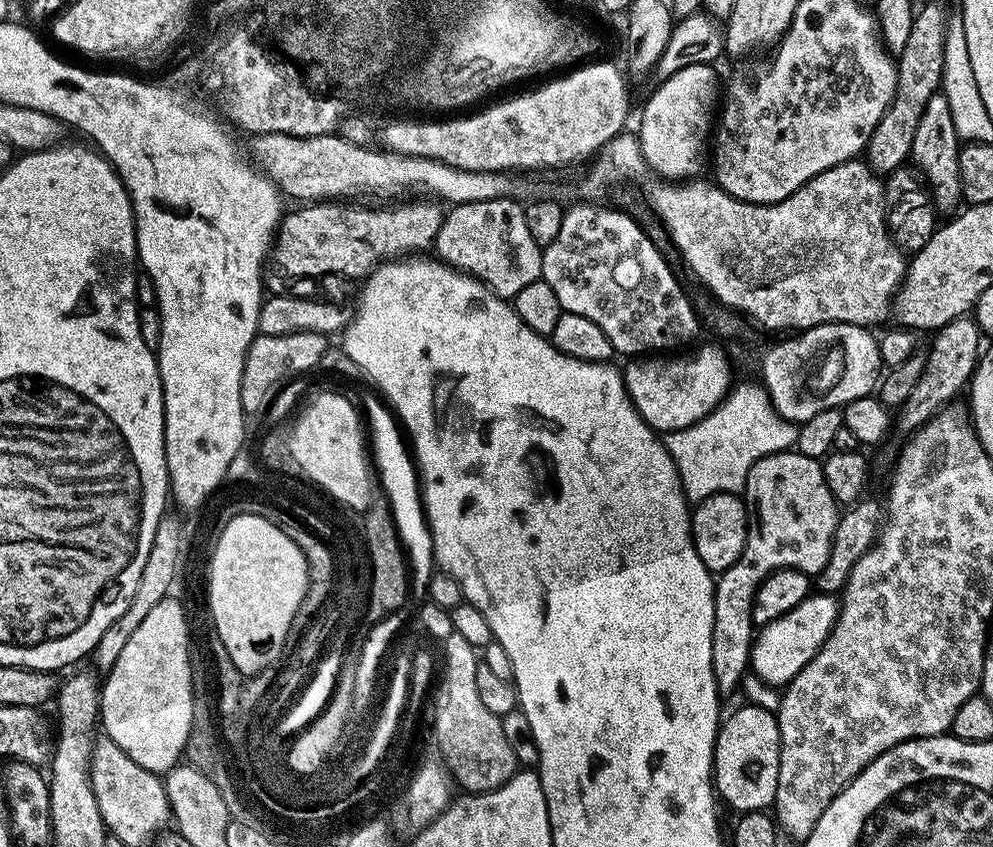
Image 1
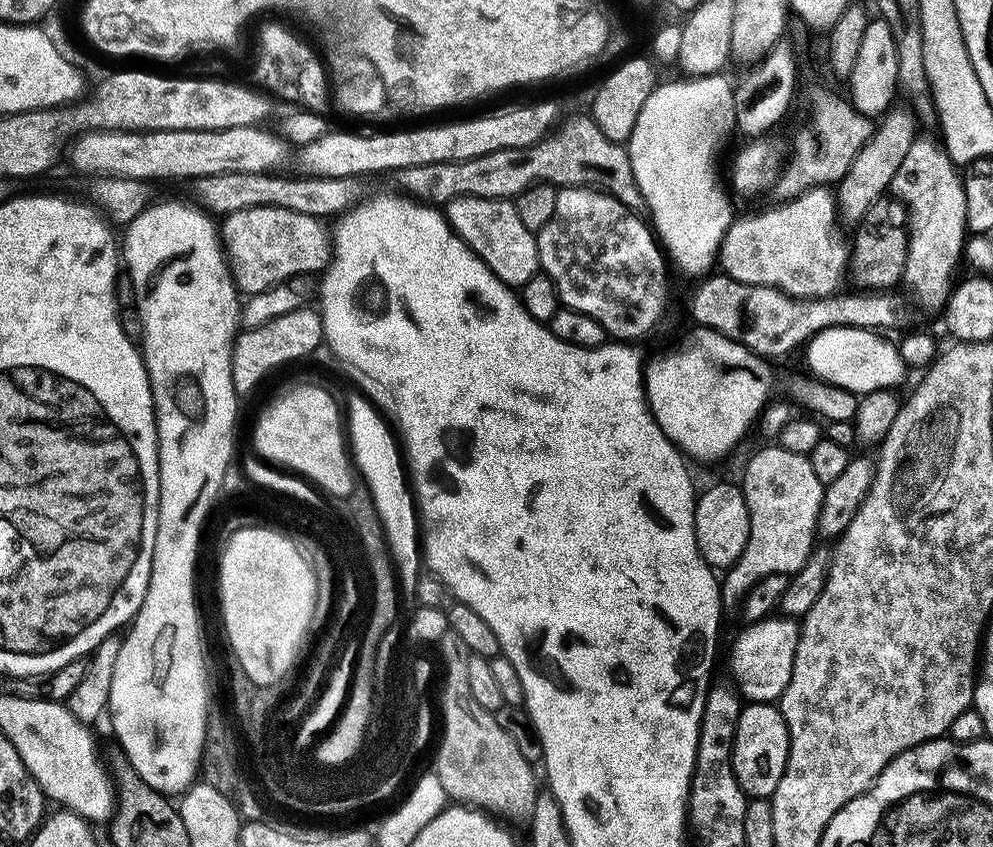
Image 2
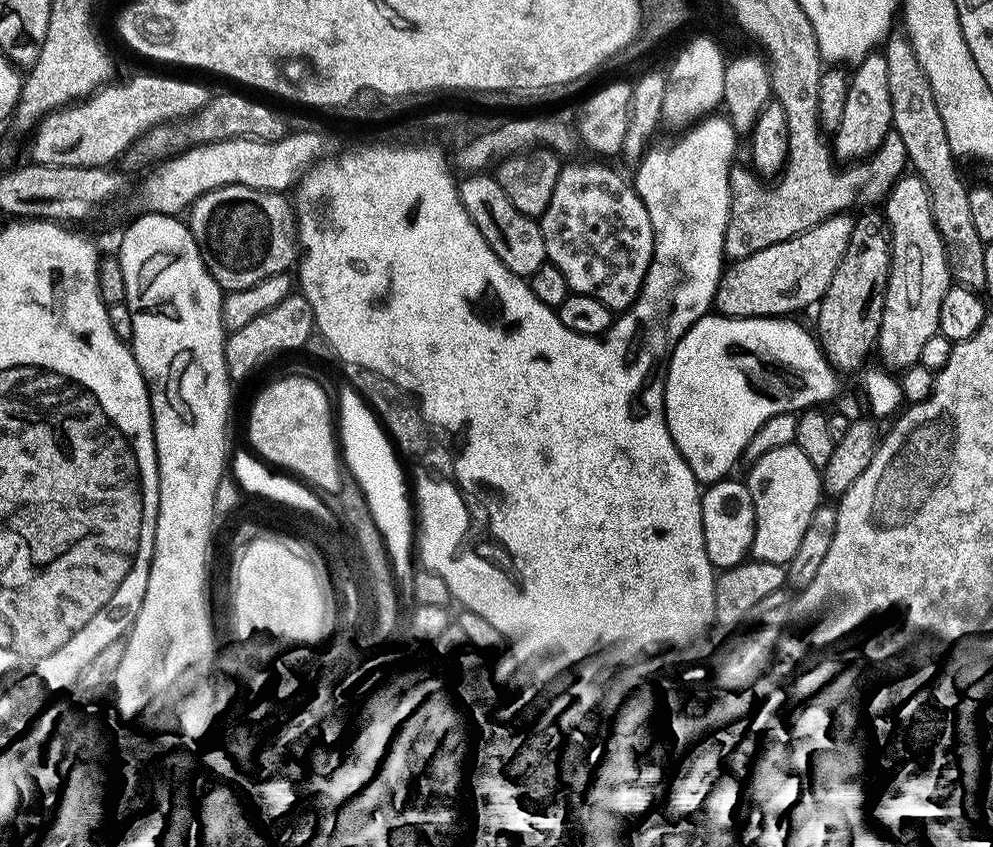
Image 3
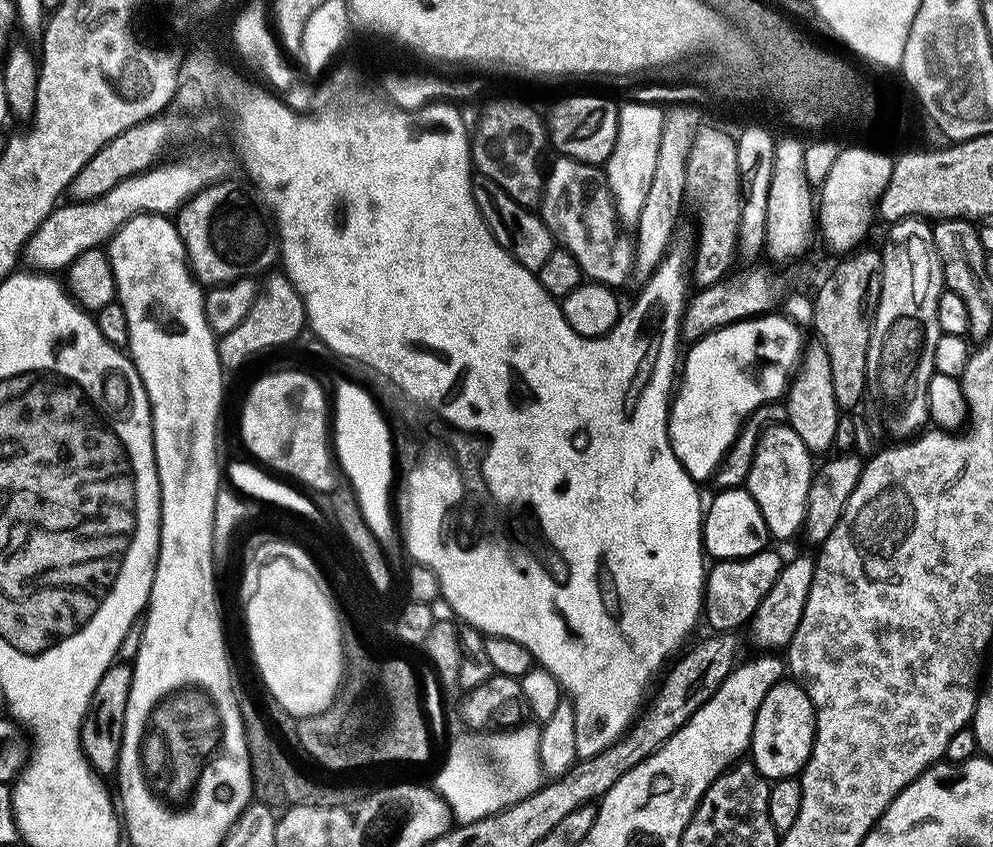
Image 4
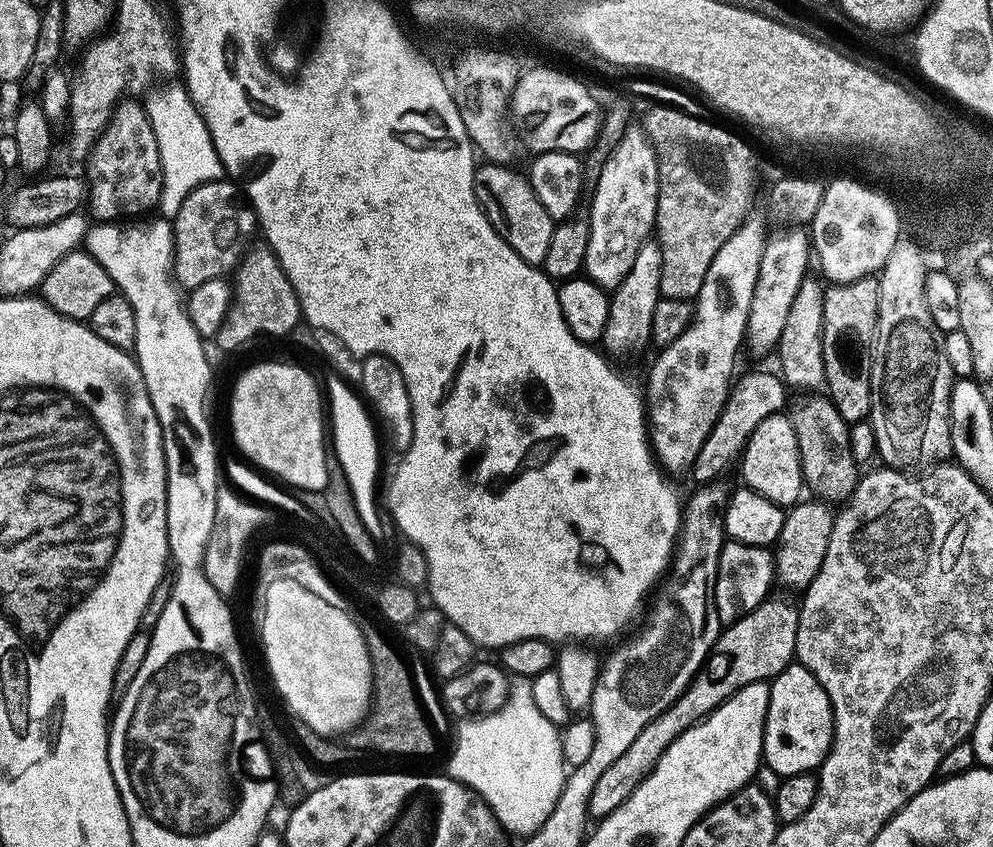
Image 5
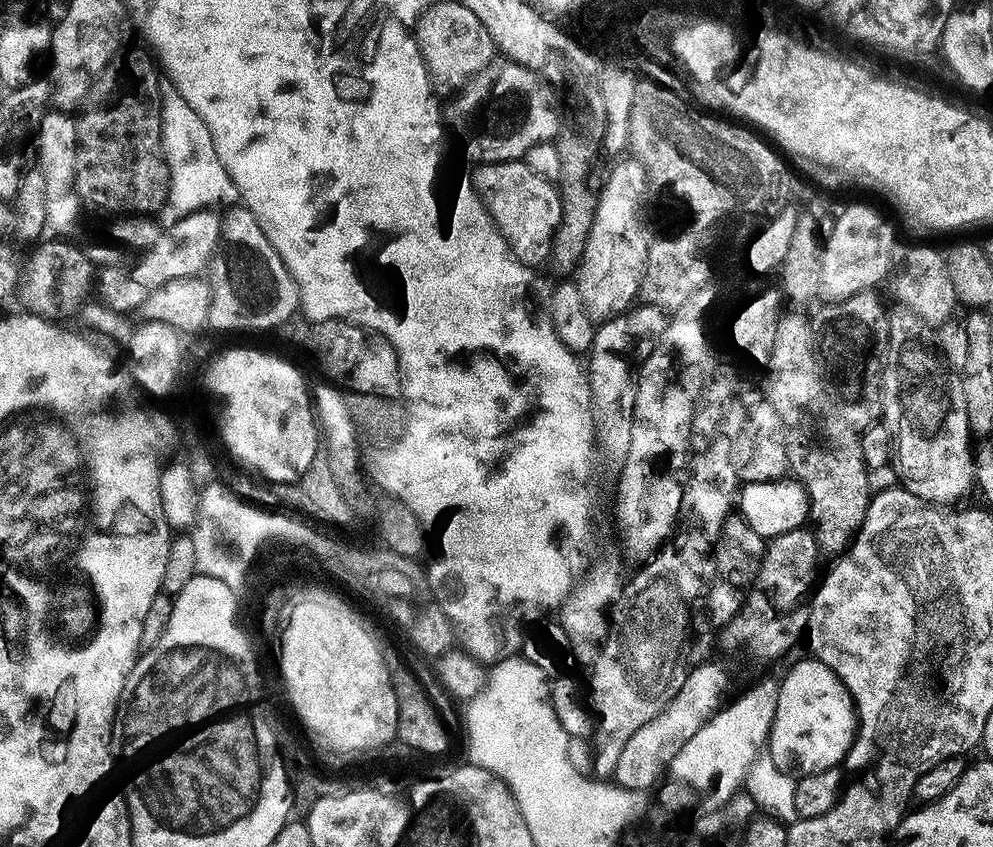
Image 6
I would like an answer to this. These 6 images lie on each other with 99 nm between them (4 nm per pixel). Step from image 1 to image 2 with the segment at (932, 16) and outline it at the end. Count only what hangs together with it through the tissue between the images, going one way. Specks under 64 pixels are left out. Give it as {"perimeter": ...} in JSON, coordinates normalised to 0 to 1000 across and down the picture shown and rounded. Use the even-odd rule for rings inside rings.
{"perimeter":[[[899,125],[890,133],[884,150],[875,159],[874,170],[860,188],[856,203],[847,215],[847,241],[844,250],[849,259],[851,255],[854,260],[862,260],[861,262],[869,261],[876,243],[887,236],[889,231],[895,230],[900,209],[904,207],[904,200],[908,197],[910,188],[915,184],[916,172],[920,172],[924,163],[924,156],[922,156],[924,138],[917,126],[906,126]]]}

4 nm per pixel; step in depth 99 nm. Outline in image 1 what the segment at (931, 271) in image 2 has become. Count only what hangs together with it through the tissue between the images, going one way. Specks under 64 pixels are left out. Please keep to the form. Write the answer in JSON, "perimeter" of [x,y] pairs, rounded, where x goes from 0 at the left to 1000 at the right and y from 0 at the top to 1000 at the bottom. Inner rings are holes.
{"perimeter":[[[944,111],[941,116],[937,116],[933,135],[928,135],[928,144],[920,163],[917,192],[924,200],[933,217],[935,213],[937,230],[943,237],[944,247],[948,251],[955,250],[958,246],[966,247],[969,241],[971,226],[967,218],[968,174],[969,166],[965,153],[961,153],[961,135],[957,135],[957,120],[950,111]]]}

